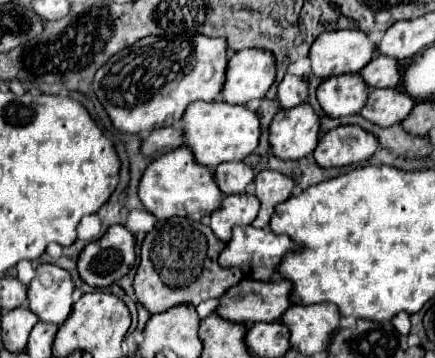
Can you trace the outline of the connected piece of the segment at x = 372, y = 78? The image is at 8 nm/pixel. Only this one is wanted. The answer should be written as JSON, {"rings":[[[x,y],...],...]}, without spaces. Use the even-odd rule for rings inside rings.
{"rings":[[[375,54],[373,60],[359,72],[371,88],[395,88],[401,80],[399,60],[383,54]]]}

